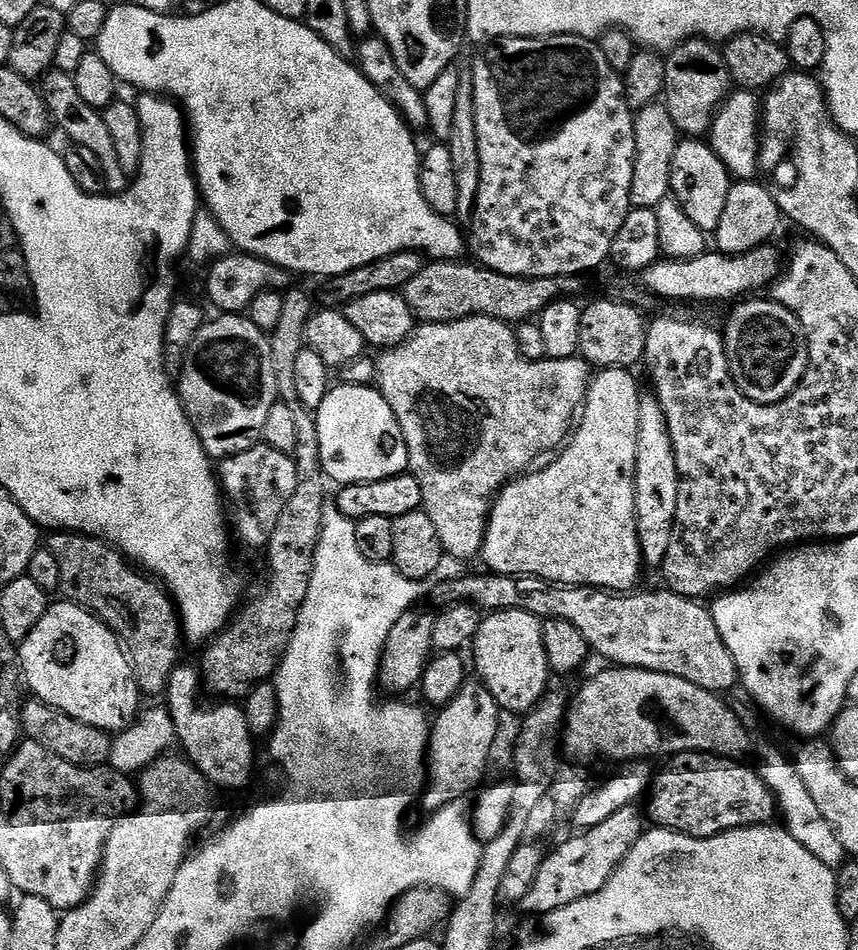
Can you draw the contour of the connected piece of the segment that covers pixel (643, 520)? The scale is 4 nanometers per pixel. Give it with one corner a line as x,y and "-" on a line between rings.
641,395
638,402
638,454
636,455
636,477
634,478
634,506
636,507
638,542
644,555
645,565
649,569
651,567
659,569
666,558
666,550
670,550
670,542
674,538
674,522
678,514
679,485
678,462
674,458
674,446
670,438
666,414
656,395

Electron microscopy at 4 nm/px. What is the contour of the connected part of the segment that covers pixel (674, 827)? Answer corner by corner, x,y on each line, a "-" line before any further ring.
683,752
671,757
670,762
665,763
668,765
653,775
652,787
646,793
647,819
655,827
669,828
672,832
681,832
683,836
693,836
699,840
714,838
735,828
772,824
778,816
776,796
770,786
766,786
761,773
740,763
744,762
726,756
711,756
708,752

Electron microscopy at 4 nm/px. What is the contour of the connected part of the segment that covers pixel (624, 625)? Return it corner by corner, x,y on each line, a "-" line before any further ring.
460,576
457,580
448,580
440,584
432,592
432,600
437,609
449,604
473,604
485,613
505,612
506,610
526,610
530,614
545,620
565,620
570,622
586,638
589,649
596,652
609,665
621,668
641,668
654,670
662,674
674,674
674,678
686,678
686,682
694,682
694,686
702,686
702,690
725,694
732,687
737,687
740,671
726,650
726,642
722,642
722,634
718,634
718,626
714,622
711,611
704,608
699,599
691,596
679,596
676,592
633,591
631,594
613,594
602,588
586,588
567,584
552,584
549,580
539,580
536,576

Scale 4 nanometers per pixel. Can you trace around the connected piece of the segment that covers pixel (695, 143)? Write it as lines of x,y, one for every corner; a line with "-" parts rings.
684,138
677,143
672,163
671,195
682,206
682,210
686,210
690,222
694,222
694,226
698,226
705,234
715,233
718,222
722,222
722,210
726,210
726,198
730,194
733,183
733,177
728,175
722,158
718,158
711,143
700,138

